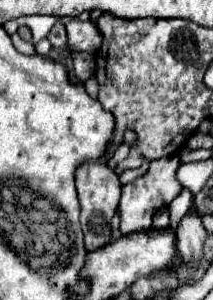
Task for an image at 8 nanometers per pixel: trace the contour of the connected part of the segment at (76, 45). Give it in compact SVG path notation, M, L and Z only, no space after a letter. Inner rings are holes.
M71 19L65 25L65 31L67 31L67 45L75 53L81 53L81 51L93 53L101 45L101 33L95 27L95 23L91 23L91 21Z

